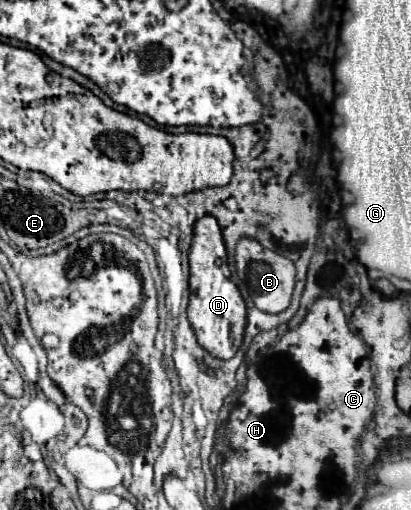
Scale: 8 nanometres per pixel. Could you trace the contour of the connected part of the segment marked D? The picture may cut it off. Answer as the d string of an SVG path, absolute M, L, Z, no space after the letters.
M205 215L195 221L191 247L189 247L189 267L191 267L189 271L191 293L189 293L187 317L191 329L199 345L207 353L211 353L217 359L231 359L243 341L243 333L247 325L247 309L237 285L231 281L221 229L217 225L217 219L211 215Z

